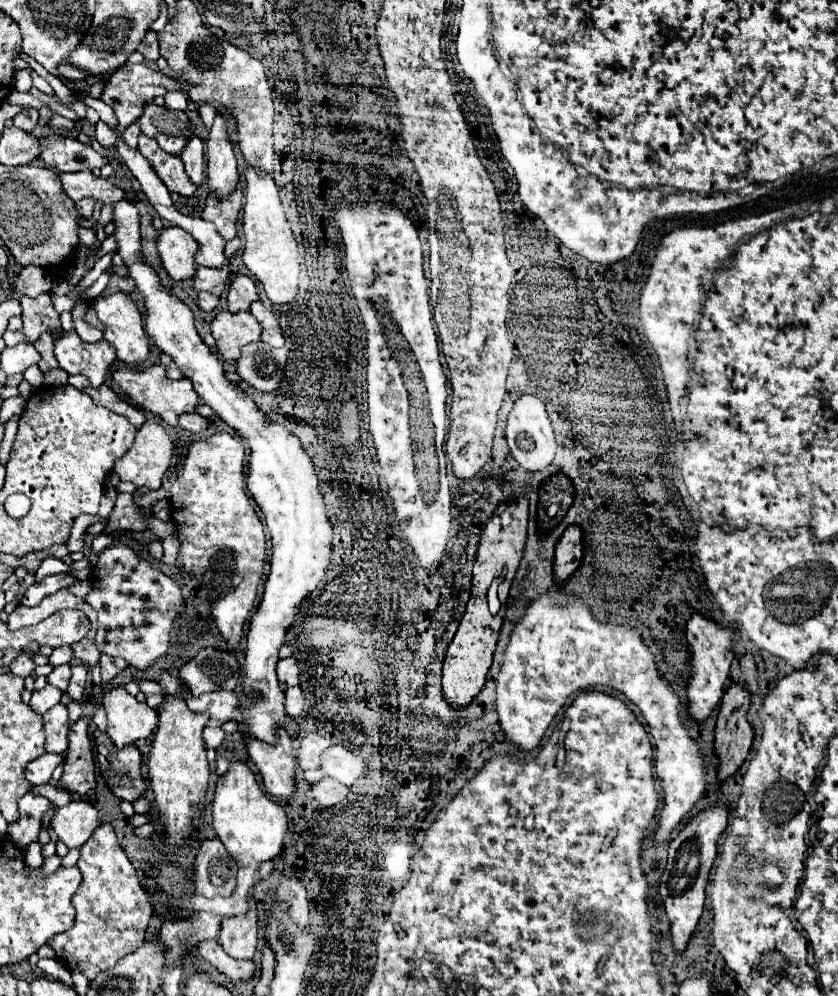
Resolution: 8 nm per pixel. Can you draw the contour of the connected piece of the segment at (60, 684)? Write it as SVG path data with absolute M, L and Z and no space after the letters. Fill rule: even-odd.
M68 664L56 666L56 668L50 672L50 676L48 676L48 684L60 688L62 692L66 692L68 680L70 680L70 666L68 666Z

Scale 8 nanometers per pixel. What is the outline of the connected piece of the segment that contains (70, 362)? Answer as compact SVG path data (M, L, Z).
M60 330L60 340L54 342L54 354L60 362L60 368L68 374L82 374L90 380L94 388L100 388L110 370L116 366L116 350L106 340L98 344L86 344L76 332L66 334Z

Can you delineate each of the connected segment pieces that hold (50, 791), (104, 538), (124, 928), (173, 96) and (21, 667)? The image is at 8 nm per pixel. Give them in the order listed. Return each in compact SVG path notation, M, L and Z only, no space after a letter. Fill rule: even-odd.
M34 786L32 792L46 796L46 798L48 798L50 802L54 802L56 806L64 806L64 804L68 804L68 802L72 800L72 798L70 798L70 792L66 792L66 790L56 790L56 788L52 788L52 786L44 786L44 788Z
M100 534L100 536L96 536L94 540L92 540L92 554L100 554L104 548L108 548L108 546L112 546L112 536L110 534Z
M110 824L98 826L80 852L78 868L82 872L82 884L72 898L76 920L72 930L54 936L50 946L68 970L82 972L86 978L94 980L100 972L110 970L120 958L132 954L144 942L144 934L152 918L152 904L146 898L136 870L120 848Z
M170 92L164 96L166 106L172 110L186 110L188 104L188 96L184 96L184 92Z
M32 644L32 648L30 648L28 652L22 652L22 654L10 664L10 672L16 674L16 676L22 676L22 678L30 676L30 674L34 672L34 668L36 668L36 664L34 664L34 660L32 660L32 656L34 656L36 650L38 650L36 644Z

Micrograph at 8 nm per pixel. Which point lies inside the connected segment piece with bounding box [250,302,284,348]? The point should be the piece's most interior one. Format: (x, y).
(271, 332)

